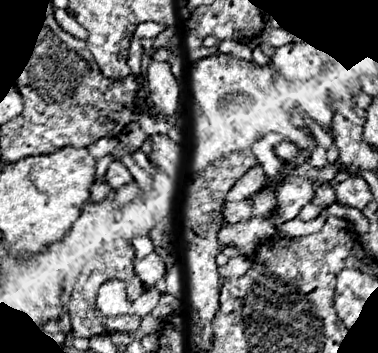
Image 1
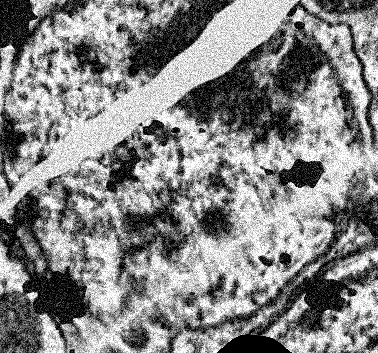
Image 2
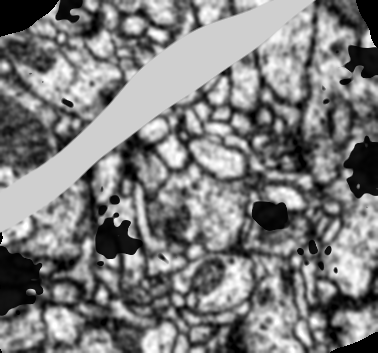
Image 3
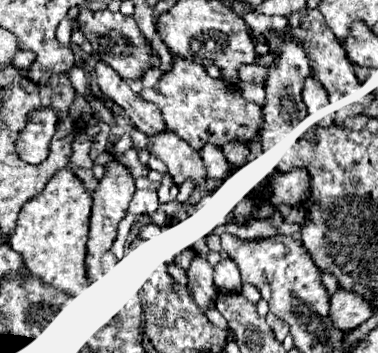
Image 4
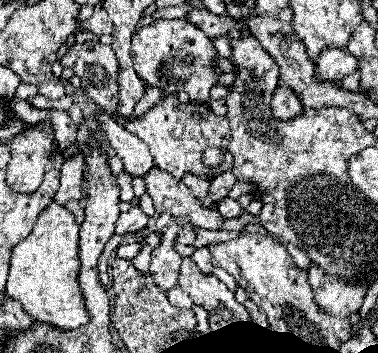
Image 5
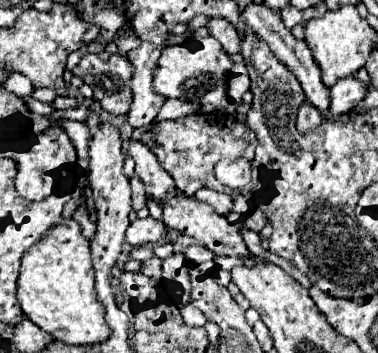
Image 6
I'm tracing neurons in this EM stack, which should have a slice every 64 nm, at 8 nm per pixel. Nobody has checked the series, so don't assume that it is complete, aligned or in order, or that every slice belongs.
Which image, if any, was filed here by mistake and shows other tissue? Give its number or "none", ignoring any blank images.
2

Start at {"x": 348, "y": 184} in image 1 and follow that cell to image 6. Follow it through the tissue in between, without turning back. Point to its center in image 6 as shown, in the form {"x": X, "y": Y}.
{"x": 374, "y": 98}

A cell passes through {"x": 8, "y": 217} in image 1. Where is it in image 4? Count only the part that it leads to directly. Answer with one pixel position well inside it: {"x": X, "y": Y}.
{"x": 52, "y": 236}

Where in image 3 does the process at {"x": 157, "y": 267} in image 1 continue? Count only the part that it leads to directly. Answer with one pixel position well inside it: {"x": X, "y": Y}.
{"x": 133, "y": 24}

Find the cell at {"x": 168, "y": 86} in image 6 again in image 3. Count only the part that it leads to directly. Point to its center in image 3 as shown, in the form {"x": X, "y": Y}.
{"x": 213, "y": 282}

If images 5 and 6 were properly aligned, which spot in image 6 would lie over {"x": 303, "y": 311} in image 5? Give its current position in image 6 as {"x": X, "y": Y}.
{"x": 309, "y": 332}

